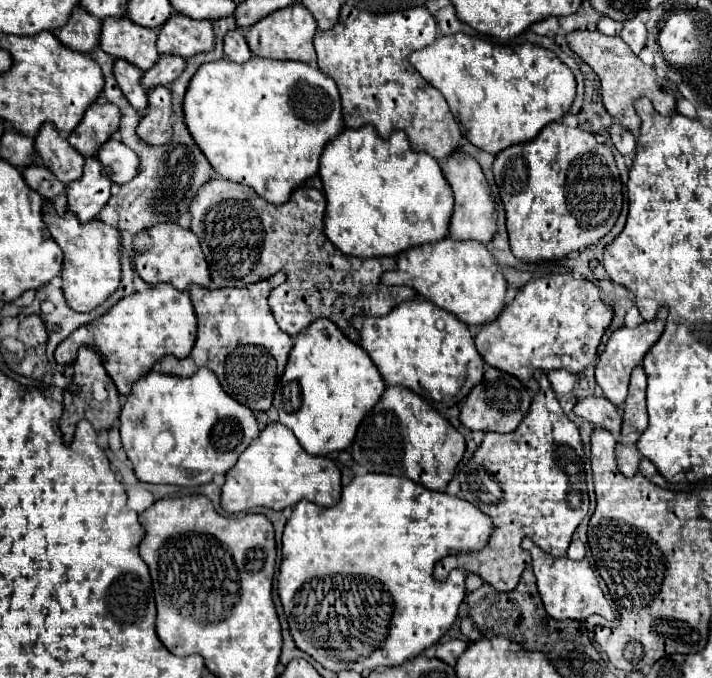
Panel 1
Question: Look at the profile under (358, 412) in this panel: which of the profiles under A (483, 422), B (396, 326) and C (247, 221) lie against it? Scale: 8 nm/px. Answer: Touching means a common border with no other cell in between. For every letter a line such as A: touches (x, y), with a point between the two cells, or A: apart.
A: apart
B: touches (373, 362)
C: touches (315, 320)

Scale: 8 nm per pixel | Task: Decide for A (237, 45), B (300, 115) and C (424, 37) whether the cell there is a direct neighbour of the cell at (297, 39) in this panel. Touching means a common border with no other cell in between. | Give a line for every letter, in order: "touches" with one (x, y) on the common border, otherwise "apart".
A: touches (247, 44)
B: touches (282, 59)
C: touches (314, 47)

